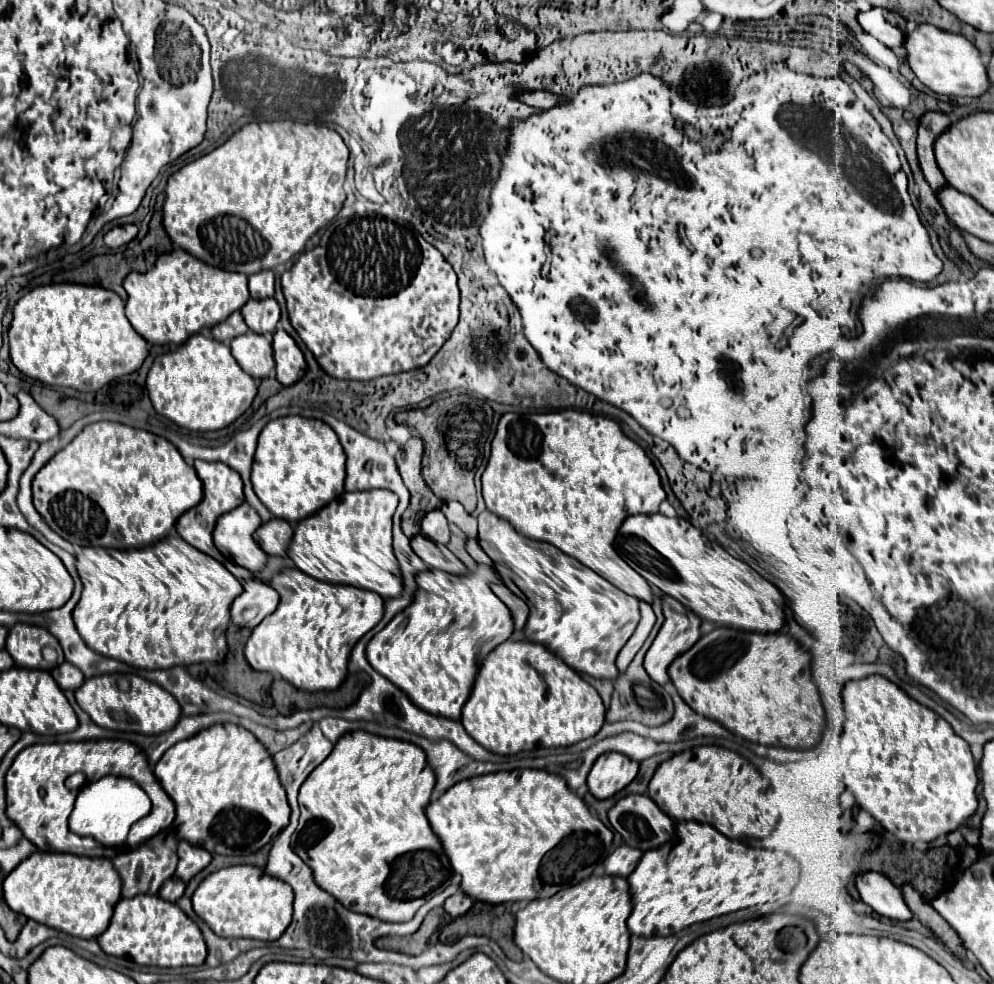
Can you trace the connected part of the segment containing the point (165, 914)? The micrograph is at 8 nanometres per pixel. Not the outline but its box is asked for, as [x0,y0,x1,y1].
[97,895,207,967]

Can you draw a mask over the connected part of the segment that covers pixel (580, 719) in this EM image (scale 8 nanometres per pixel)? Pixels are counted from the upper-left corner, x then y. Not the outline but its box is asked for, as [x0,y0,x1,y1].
[461,641,605,755]

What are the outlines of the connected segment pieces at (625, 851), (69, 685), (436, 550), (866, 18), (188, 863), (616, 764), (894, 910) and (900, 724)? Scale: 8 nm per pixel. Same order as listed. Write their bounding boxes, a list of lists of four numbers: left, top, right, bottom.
[[603,845,643,877],[51,663,85,691],[411,533,467,575],[857,9,907,49],[175,841,211,883],[587,753,639,799],[857,871,911,921],[839,675,977,843]]

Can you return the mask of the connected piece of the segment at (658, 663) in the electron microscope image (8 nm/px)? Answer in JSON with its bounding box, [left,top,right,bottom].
[645,595,701,685]

